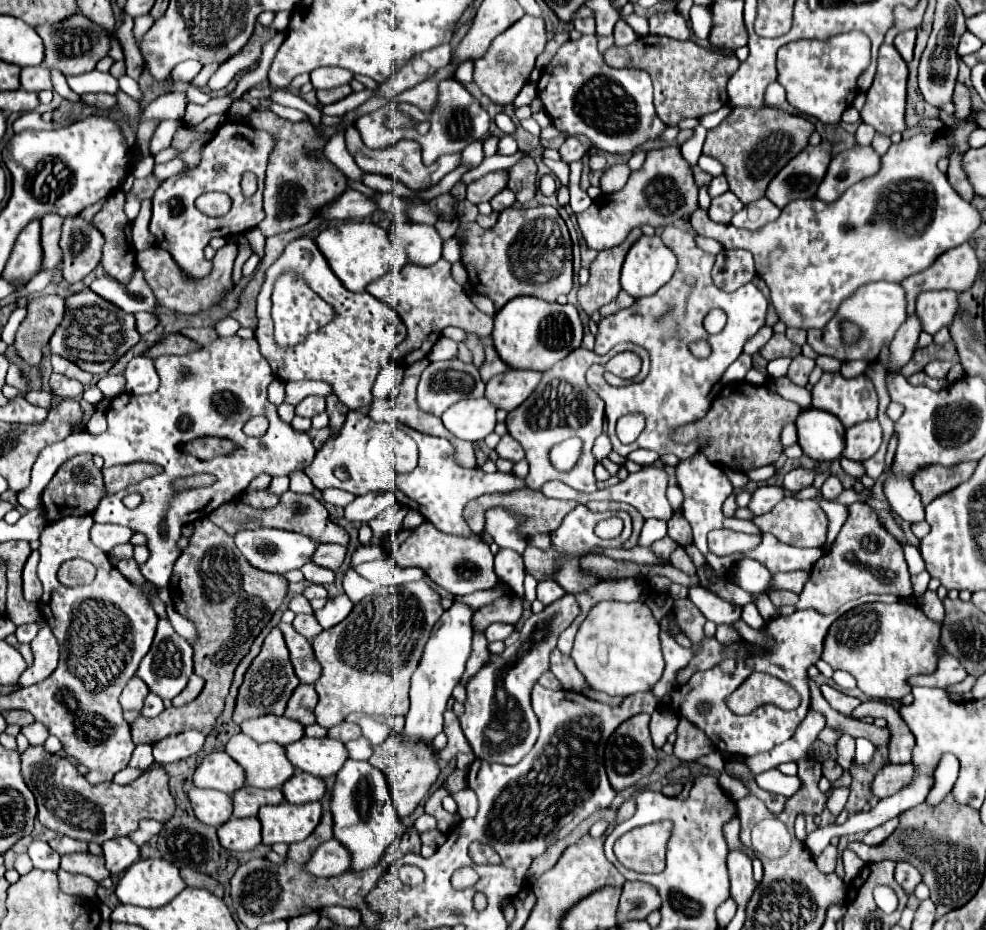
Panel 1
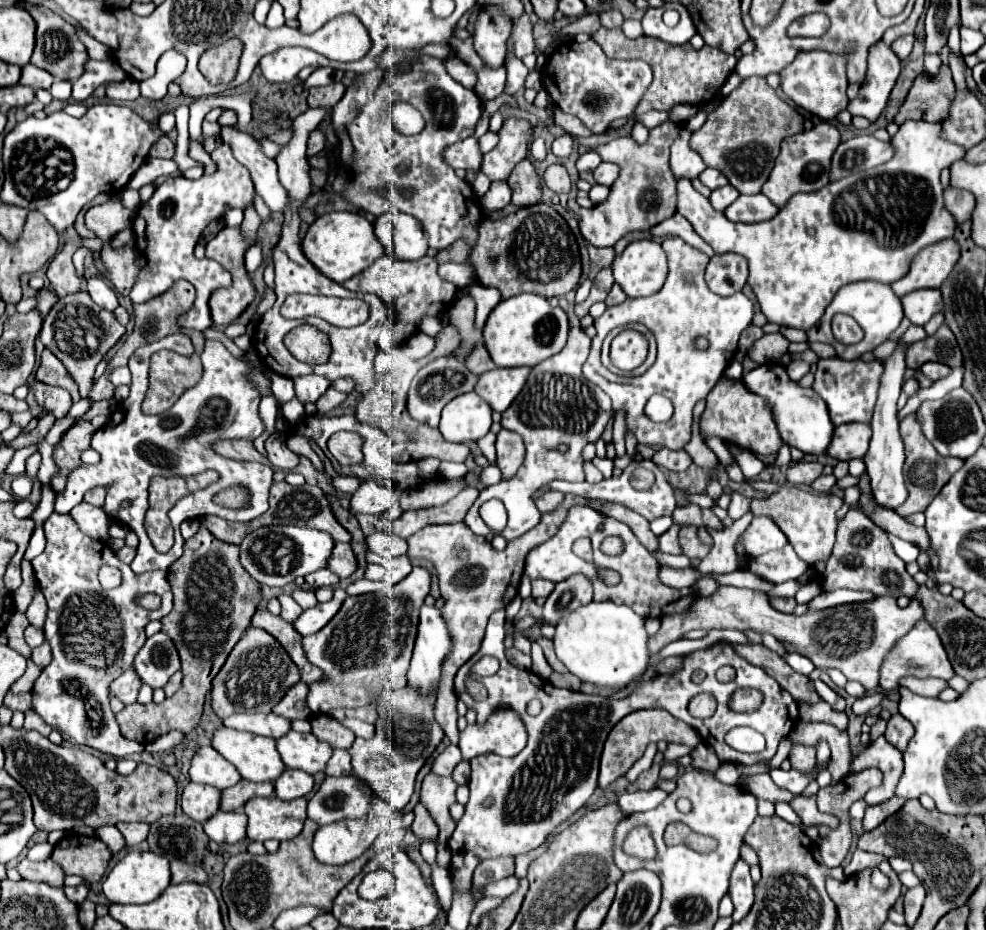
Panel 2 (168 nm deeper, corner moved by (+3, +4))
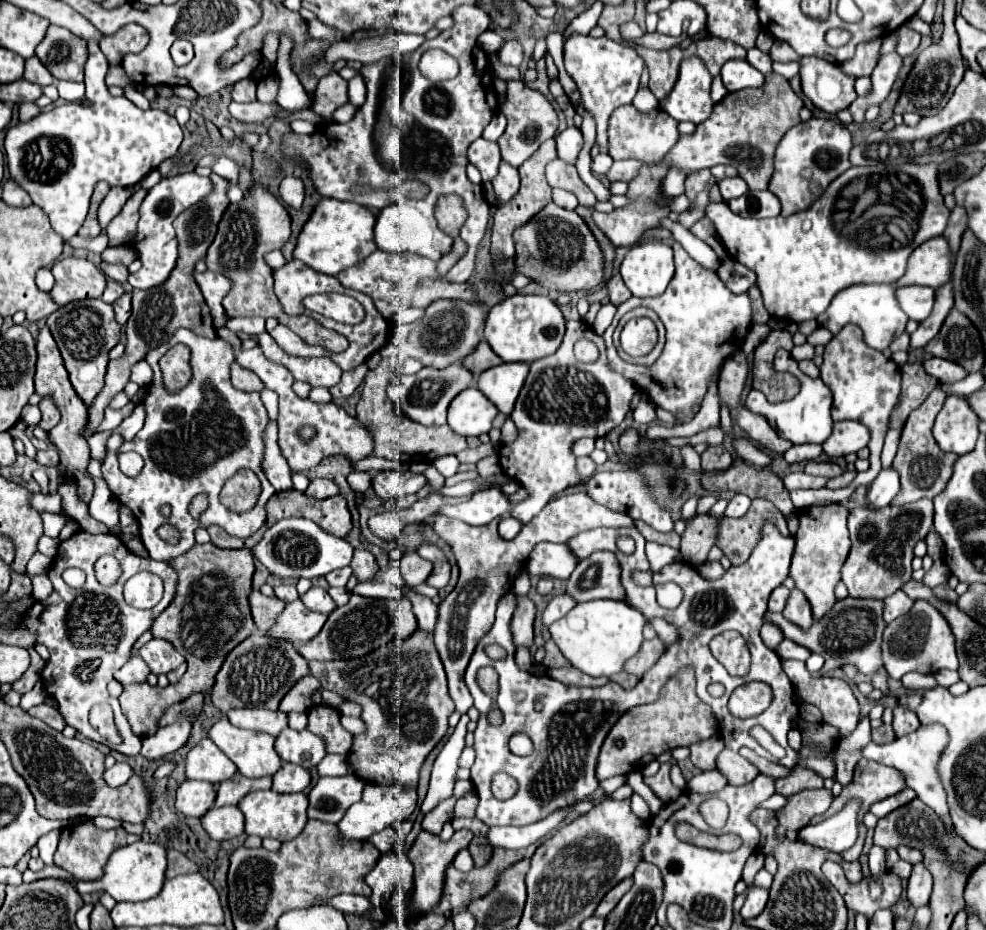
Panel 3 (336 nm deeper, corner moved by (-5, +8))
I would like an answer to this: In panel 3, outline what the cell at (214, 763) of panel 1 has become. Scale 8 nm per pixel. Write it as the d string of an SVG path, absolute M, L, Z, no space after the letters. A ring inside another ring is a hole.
M202 739L186 755L186 779L202 779L210 783L220 783L236 773L234 763L214 747L210 739Z

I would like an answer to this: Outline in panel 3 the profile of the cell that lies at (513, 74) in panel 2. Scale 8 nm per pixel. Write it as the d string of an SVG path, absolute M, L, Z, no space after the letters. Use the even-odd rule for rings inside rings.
M508 41L498 53L496 53L498 61L504 65L520 65L524 55L522 55L522 45L520 41Z

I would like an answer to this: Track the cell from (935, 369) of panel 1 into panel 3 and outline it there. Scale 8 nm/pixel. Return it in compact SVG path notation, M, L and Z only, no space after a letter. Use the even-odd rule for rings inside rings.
M930 357L930 359L924 359L924 369L928 375L936 377L938 383L942 385L950 385L950 383L956 383L960 379L964 379L968 373L954 361L948 361L948 359L940 359L940 357Z

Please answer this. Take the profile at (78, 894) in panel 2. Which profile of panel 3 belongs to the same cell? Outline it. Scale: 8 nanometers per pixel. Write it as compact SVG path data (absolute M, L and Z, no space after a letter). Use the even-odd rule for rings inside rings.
M138 841L128 847L116 849L104 865L104 875L96 881L82 881L82 883L78 881L76 889L80 895L106 891L116 901L146 901L158 895L158 891L162 889L164 871L166 871L166 849L162 849L156 843Z

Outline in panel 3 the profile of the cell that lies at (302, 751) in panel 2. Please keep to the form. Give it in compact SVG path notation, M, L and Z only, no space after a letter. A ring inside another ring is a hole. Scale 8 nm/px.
M290 727L282 729L276 735L274 749L278 751L282 761L296 763L296 765L302 765L306 769L316 767L322 761L322 757L326 755L322 739L318 739L314 733L310 733L306 729L294 731Z

